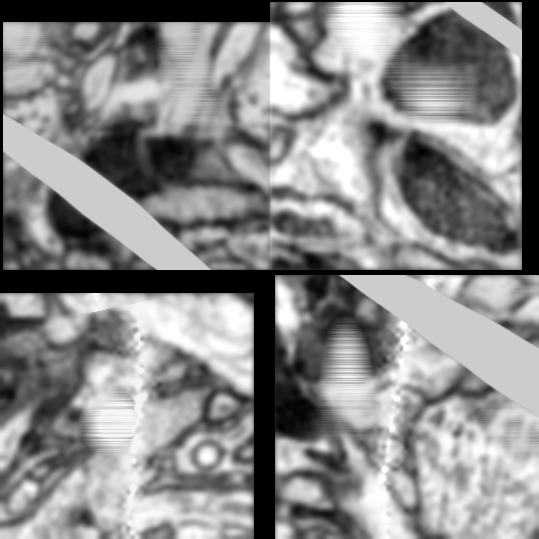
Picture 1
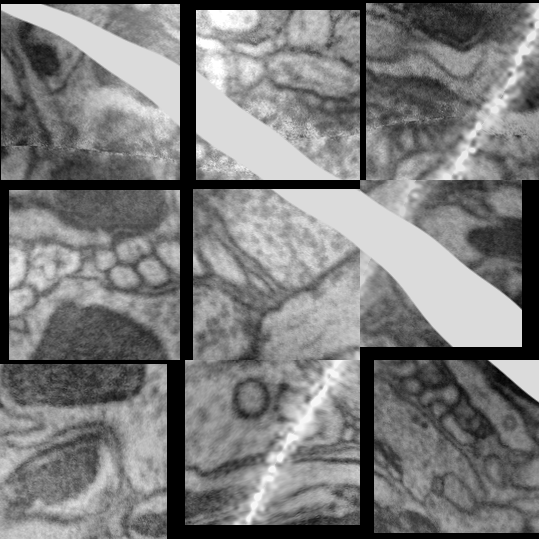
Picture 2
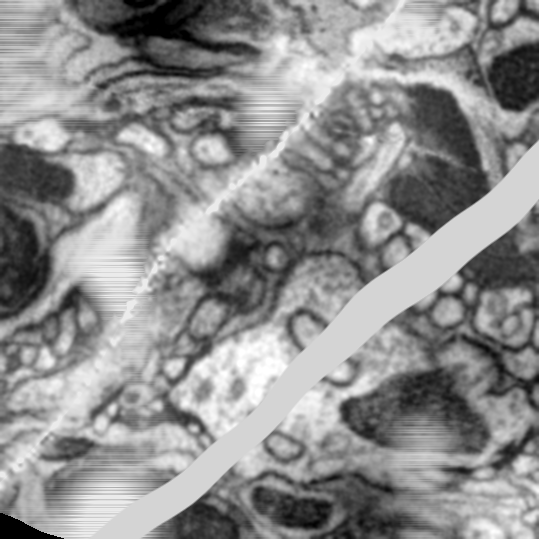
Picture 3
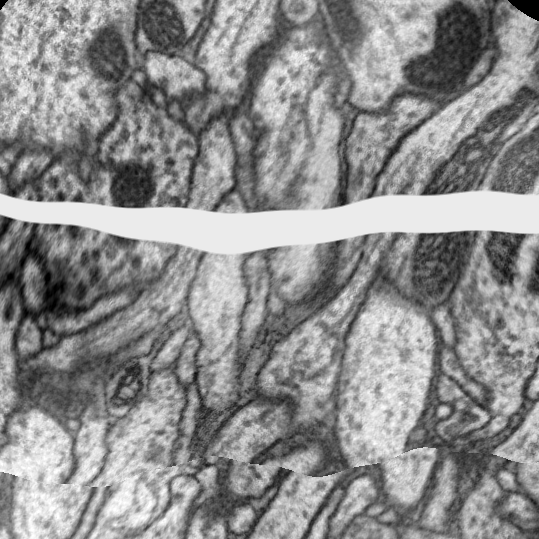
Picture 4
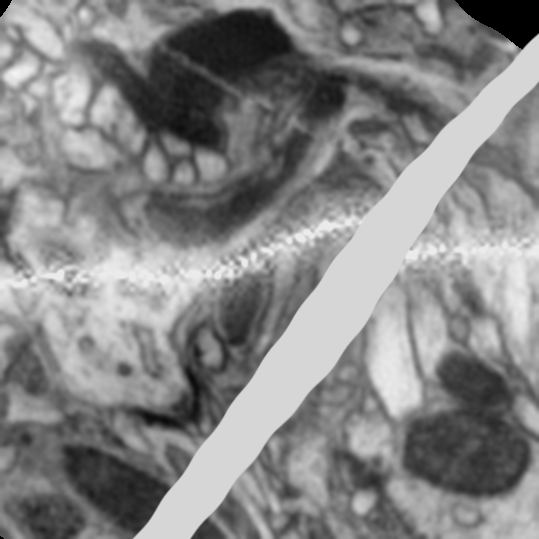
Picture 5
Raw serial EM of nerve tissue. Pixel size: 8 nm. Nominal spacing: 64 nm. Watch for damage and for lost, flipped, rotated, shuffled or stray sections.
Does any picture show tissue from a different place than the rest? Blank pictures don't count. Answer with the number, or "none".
4

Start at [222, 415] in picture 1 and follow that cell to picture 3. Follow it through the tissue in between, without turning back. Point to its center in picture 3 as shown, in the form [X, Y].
[210, 315]

